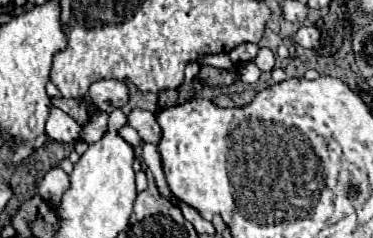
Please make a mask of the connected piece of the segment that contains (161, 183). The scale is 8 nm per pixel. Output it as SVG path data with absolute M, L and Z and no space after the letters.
M145 144L145 146L143 146L143 162L145 162L147 168L153 172L155 184L157 184L161 196L165 196L167 200L171 200L173 206L179 206L179 200L175 200L175 198L171 196L171 192L169 192L169 186L167 186L163 168L161 168L161 154L157 152L157 146L155 146L155 144Z

